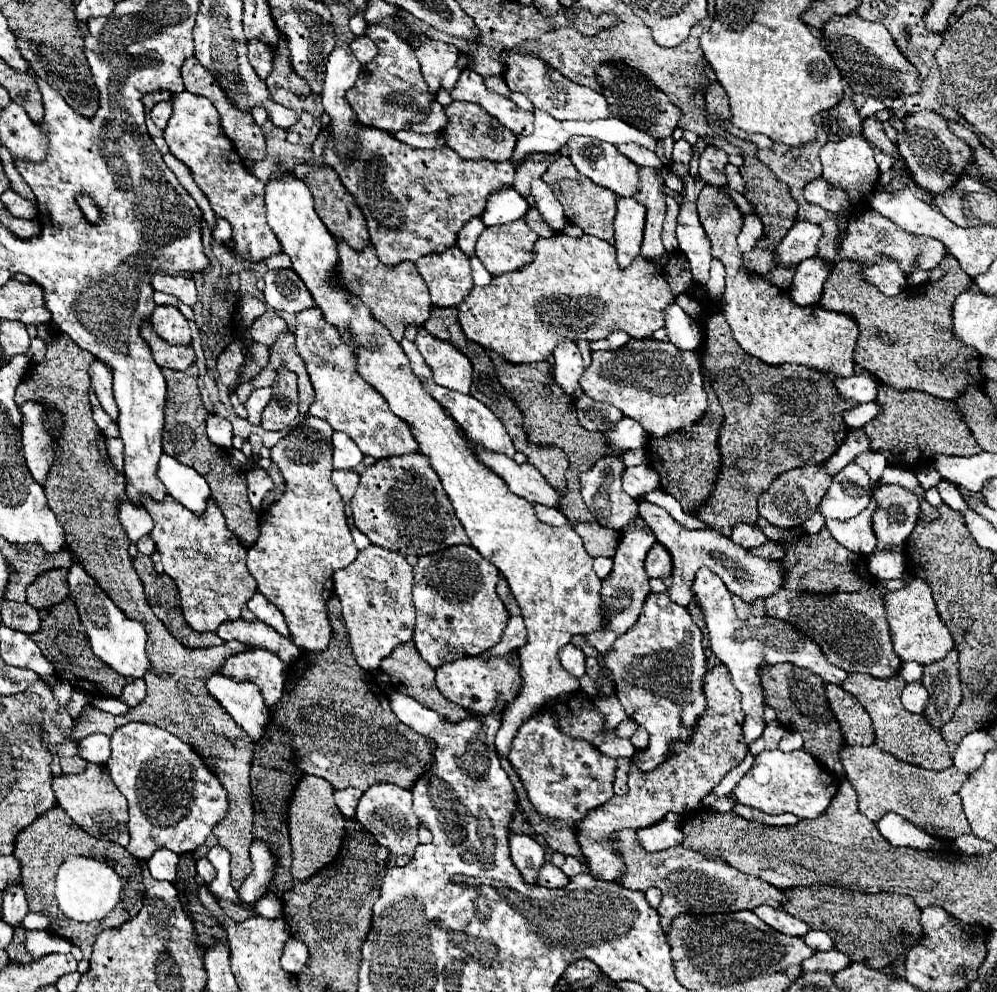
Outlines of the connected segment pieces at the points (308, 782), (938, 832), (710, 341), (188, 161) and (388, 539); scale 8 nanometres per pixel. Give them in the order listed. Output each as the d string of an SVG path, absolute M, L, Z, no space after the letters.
M313 775L303 777L293 793L289 807L289 837L293 847L291 875L295 879L307 881L313 873L319 873L321 869L325 869L325 865L331 865L341 849L343 835L345 835L345 817L335 807L333 787L321 777Z
M845 745L841 749L841 759L847 779L851 781L851 785L859 795L859 809L873 823L877 823L885 813L893 811L941 841L955 841L959 835L971 833L959 797L959 789L967 779L965 773L957 773L957 769L953 767L941 771L929 771L899 761L891 753L881 751L877 745L871 747Z
M713 313L707 323L707 343L703 349L703 367L709 373L711 387L715 389L719 403L725 411L725 421L719 431L719 449L723 455L721 475L717 477L715 489L709 497L709 503L695 513L697 519L711 525L711 529L727 535L733 531L733 525L757 523L757 499L771 485L771 481L783 471L805 467L805 465L821 465L829 459L847 437L847 425L843 421L843 413L857 407L857 401L845 401L835 383L825 377L825 373L815 369L805 369L805 365L767 365L757 357L745 353L735 341L725 317L721 313Z
M183 91L179 95L173 95L173 105L173 115L163 131L169 151L189 167L195 183L209 199L215 215L223 217L233 227L233 241L239 257L257 263L275 253L281 253L281 243L265 219L265 183L253 177L241 161L233 161L241 157L233 143L225 137L219 113L213 103L205 97L197 97L189 91Z
M421 453L379 459L367 465L361 471L361 483L349 505L355 527L367 535L371 545L385 547L399 555L429 555L459 543L469 543L437 473Z

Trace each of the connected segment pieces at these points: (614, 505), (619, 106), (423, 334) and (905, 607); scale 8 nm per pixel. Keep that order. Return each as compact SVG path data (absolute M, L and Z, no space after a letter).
M623 453L605 455L589 471L581 473L581 495L585 499L585 505L595 515L595 519L597 519L599 525L609 527L609 529L615 529L615 531L623 529L631 519L635 519L639 515L637 501L633 497L629 497L621 489L621 475L625 471L625 467L621 463L621 455Z
M605 63L597 65L597 77L601 79L601 93L605 95L609 109L613 117L619 117L621 121L629 123L631 127L643 129L655 139L665 139L671 137L673 131L677 129L679 117L683 115L679 107L675 107L667 95L661 89L655 89L655 85L641 73L637 73L633 67L625 63Z
M423 327L417 331L415 345L425 357L427 365L433 369L433 379L437 385L455 389L459 393L469 393L473 367L461 351L457 351L451 343L435 339Z
M913 579L905 589L891 591L885 595L887 619L891 627L891 639L901 661L917 661L921 665L943 659L947 651L953 649L953 635L941 621L935 601L931 597L931 587L923 579Z

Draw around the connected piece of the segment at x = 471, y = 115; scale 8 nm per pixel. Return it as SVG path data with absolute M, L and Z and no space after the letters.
M453 101L453 105L445 107L449 123L441 131L447 145L457 151L465 159L489 159L489 161L509 161L515 149L515 135L505 129L495 117L489 117L479 105L469 105L465 101Z

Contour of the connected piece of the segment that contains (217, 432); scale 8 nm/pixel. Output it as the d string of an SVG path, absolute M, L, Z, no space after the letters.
M209 413L205 425L207 425L207 435L209 435L209 439L211 439L215 445L225 447L225 449L231 447L231 437L233 437L233 431L231 431L231 429L233 429L233 427L231 427L231 423L229 423L227 419Z

